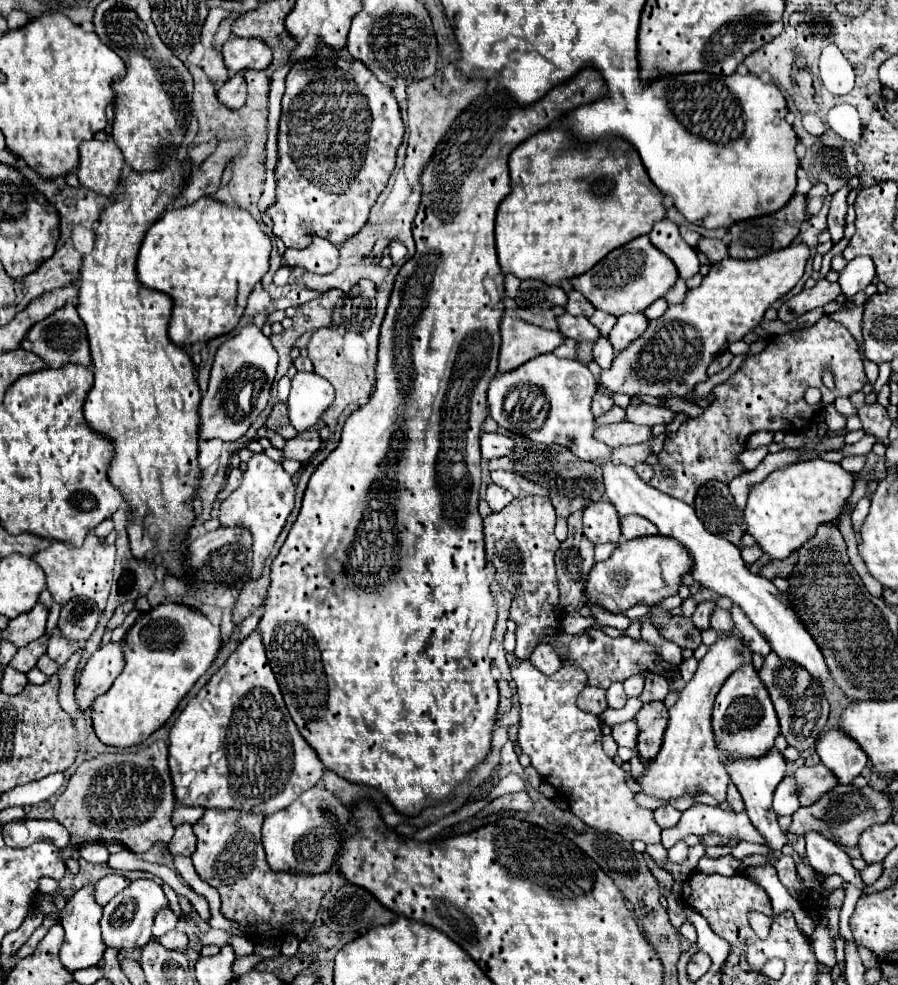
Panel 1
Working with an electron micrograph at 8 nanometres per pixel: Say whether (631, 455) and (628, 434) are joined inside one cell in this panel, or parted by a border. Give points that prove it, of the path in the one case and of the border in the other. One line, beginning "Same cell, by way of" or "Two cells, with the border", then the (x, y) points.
Two cells, with the border (612, 449), (634, 446), (649, 441)

